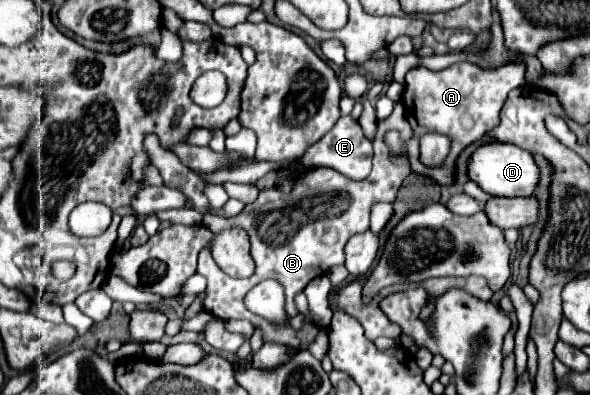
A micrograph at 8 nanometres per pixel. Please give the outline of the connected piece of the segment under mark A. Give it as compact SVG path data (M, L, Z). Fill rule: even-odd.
M468 61L454 63L446 67L444 71L430 71L420 65L406 73L406 89L402 99L406 107L410 109L410 125L414 131L414 143L426 133L442 133L450 139L450 153L446 161L440 167L434 167L432 171L428 171L432 179L436 179L438 183L452 181L454 161L458 153L500 123L498 113L508 93L526 83L524 75L526 75L526 63L508 63L504 67L486 71ZM412 73L422 73L422 77L418 75L418 81L414 83Z

